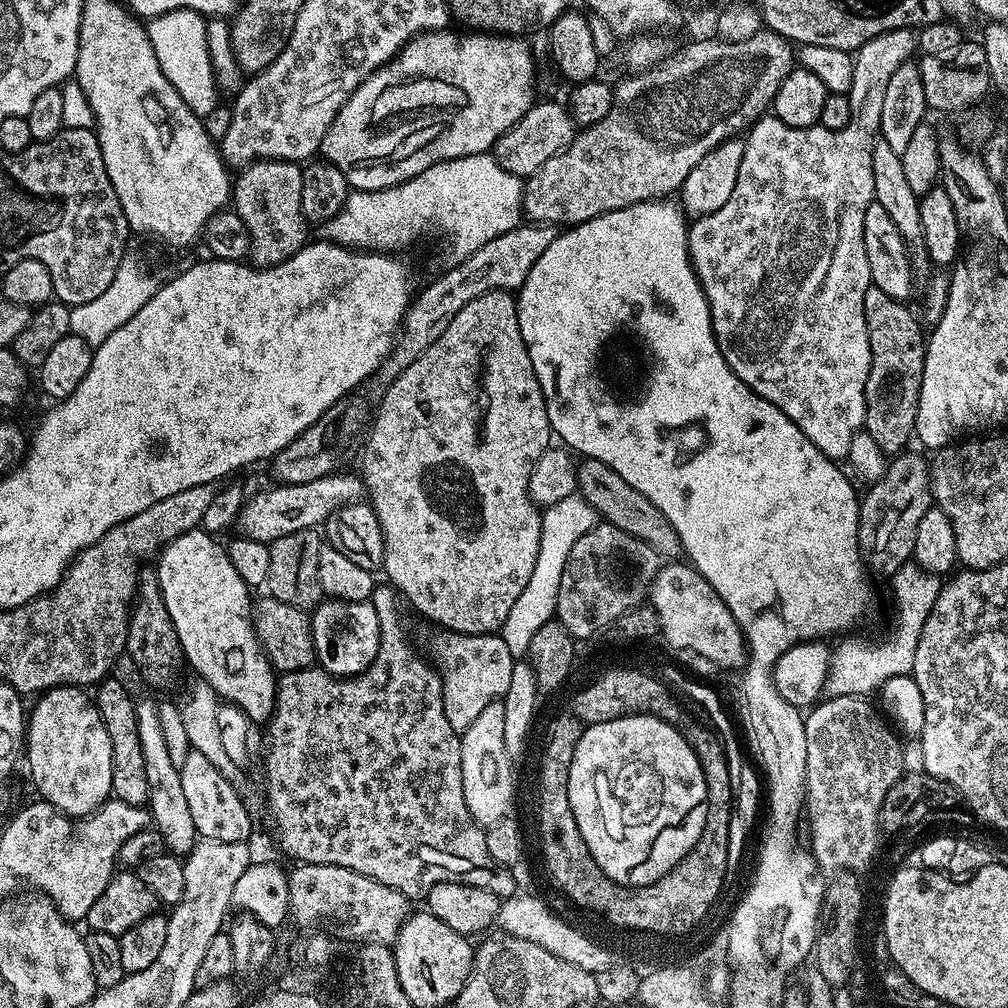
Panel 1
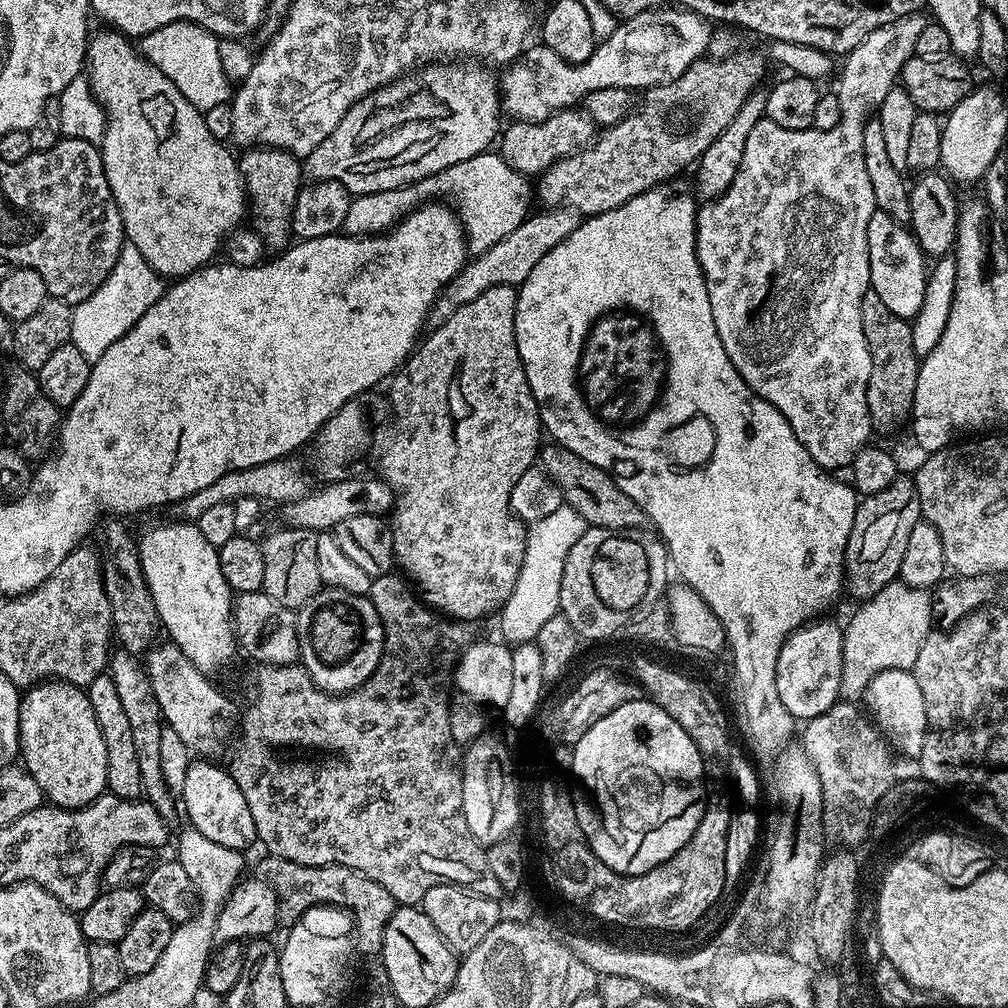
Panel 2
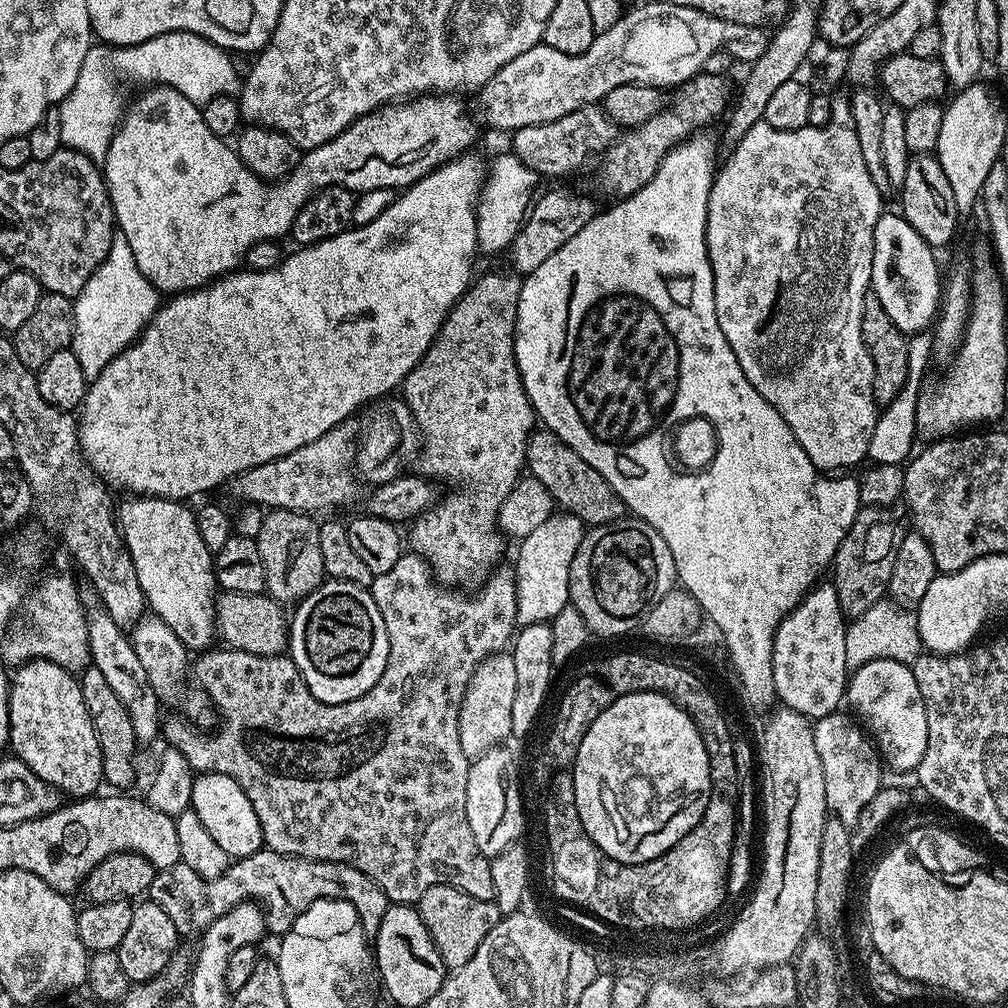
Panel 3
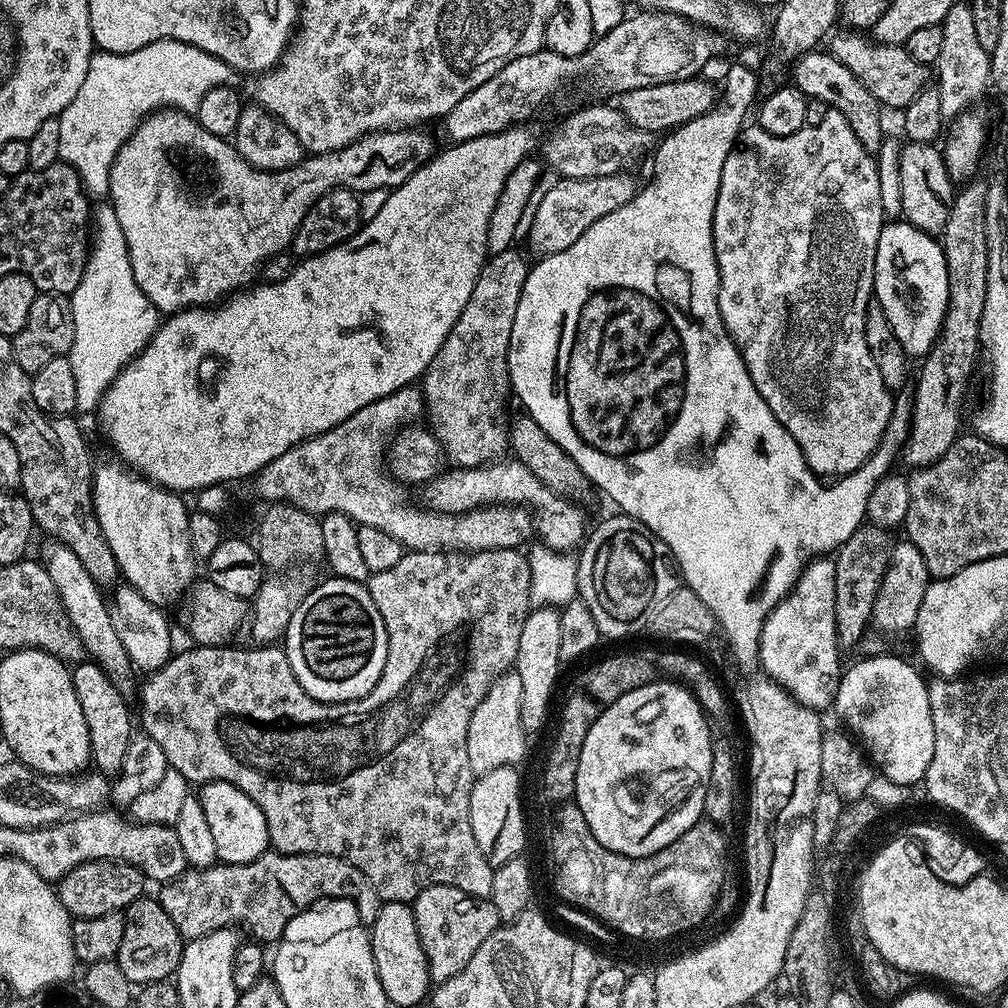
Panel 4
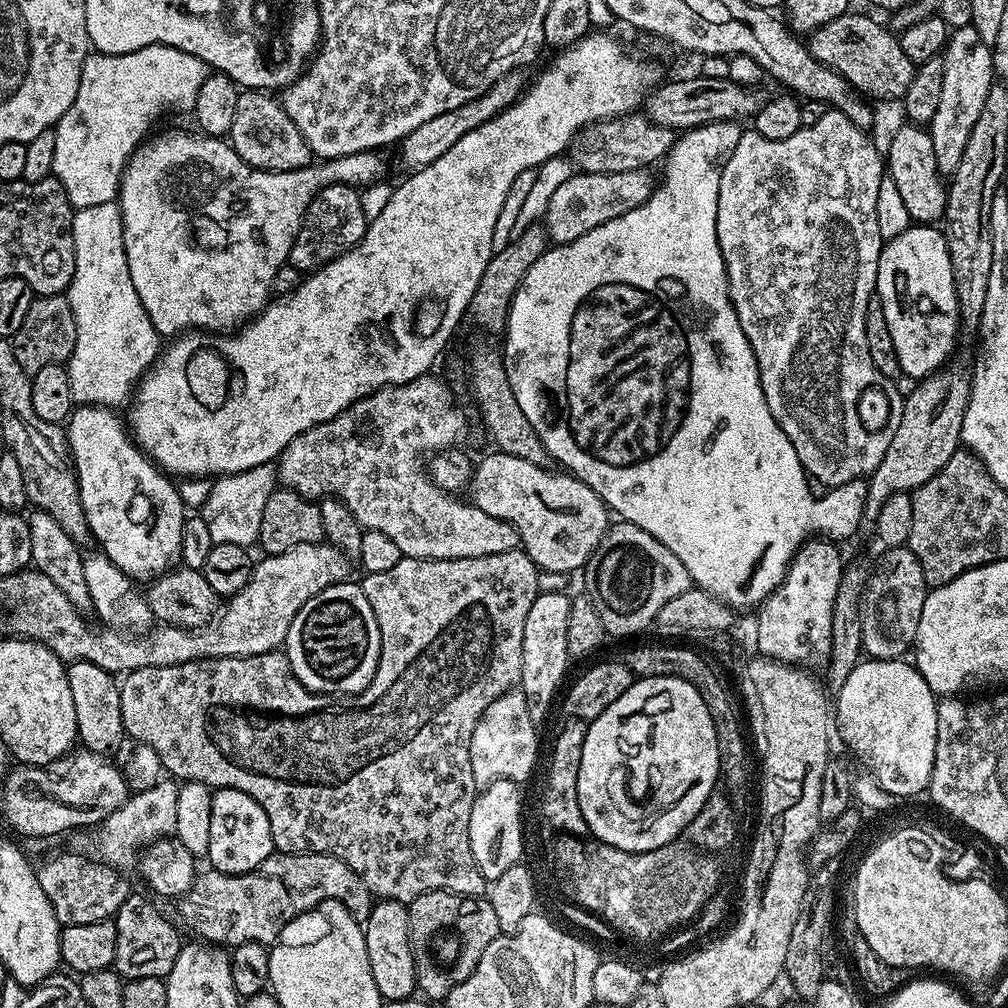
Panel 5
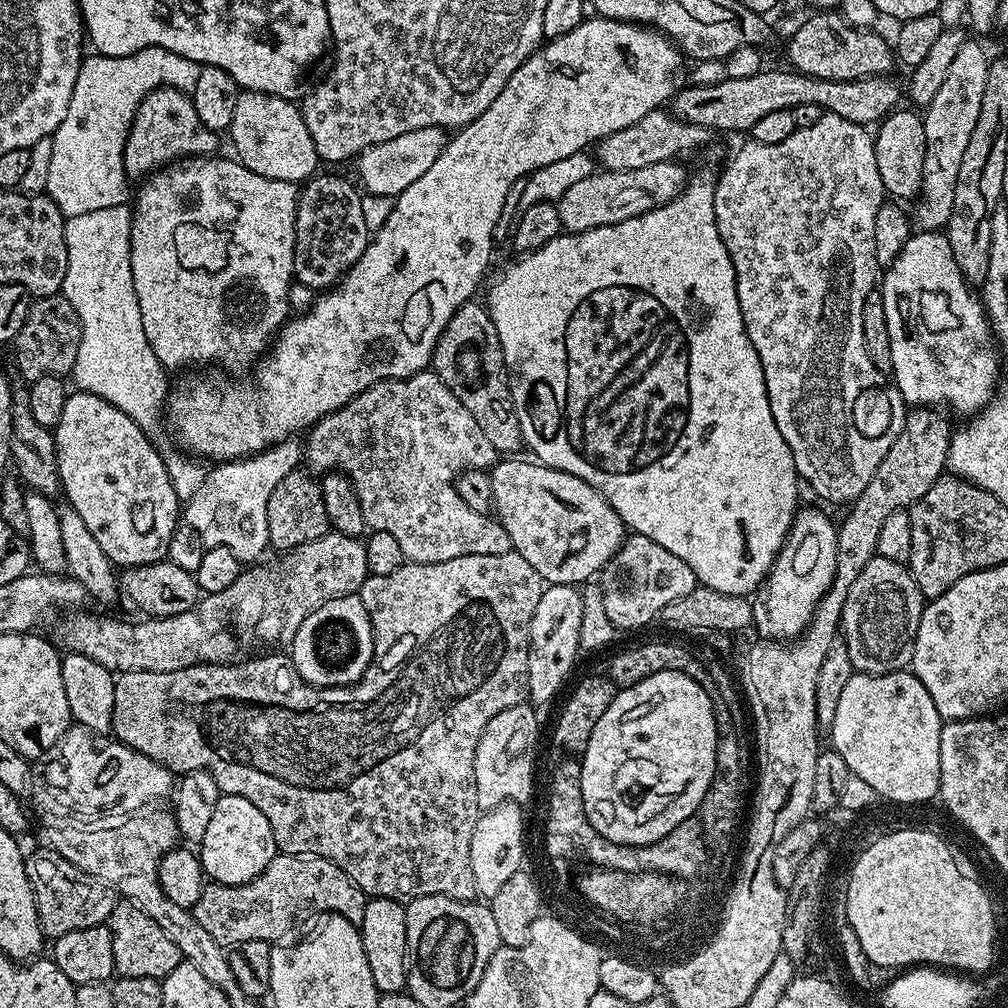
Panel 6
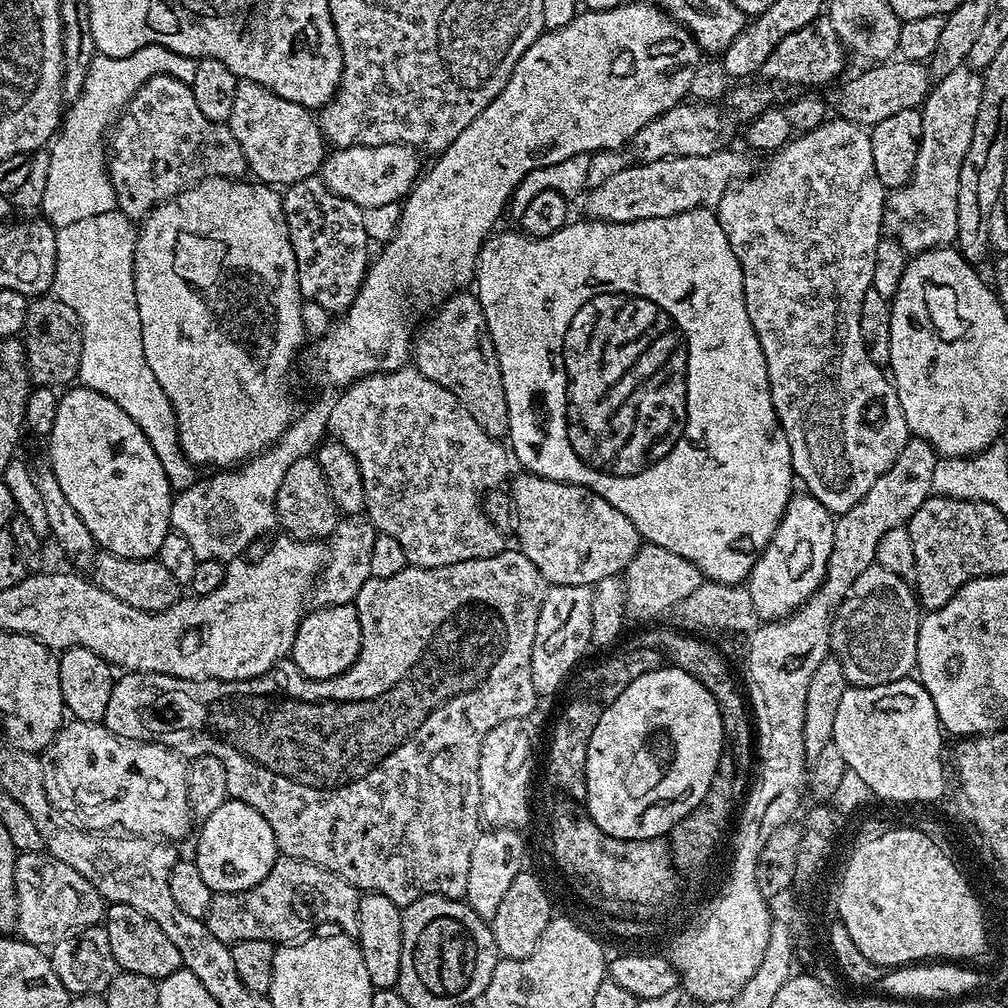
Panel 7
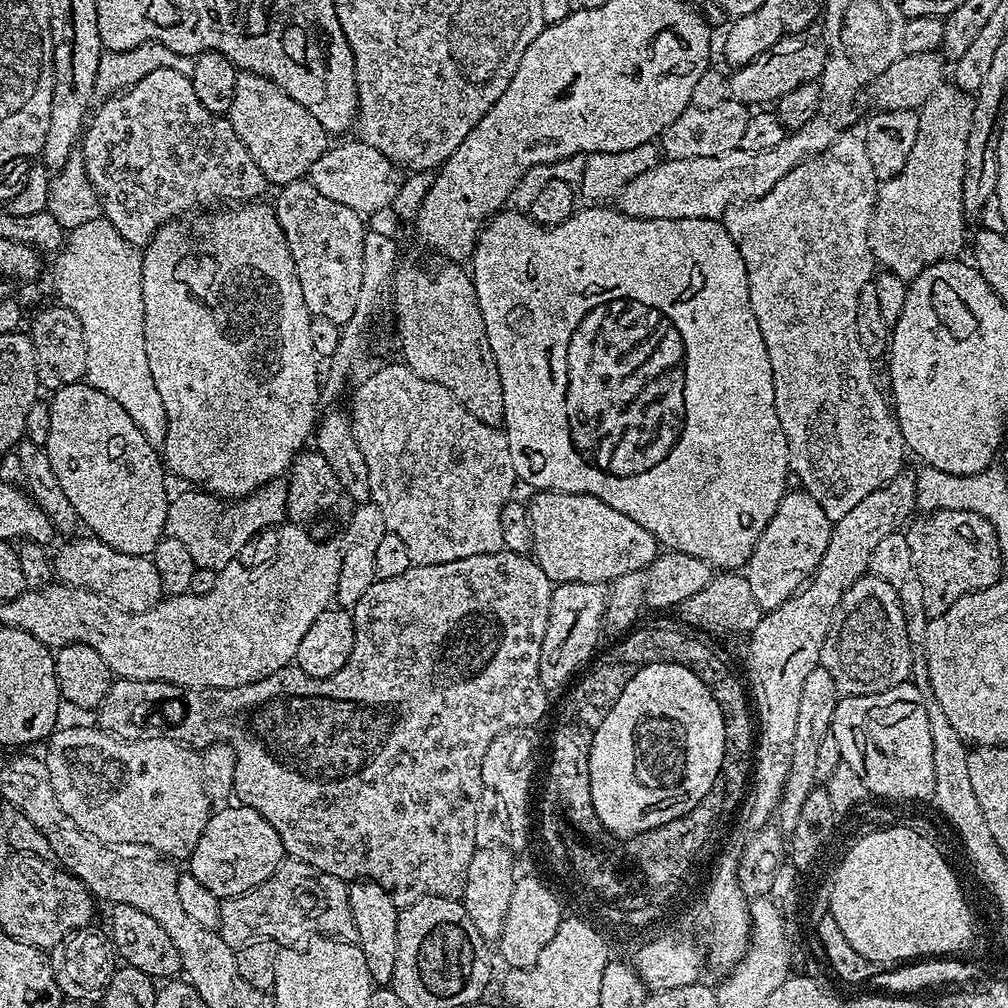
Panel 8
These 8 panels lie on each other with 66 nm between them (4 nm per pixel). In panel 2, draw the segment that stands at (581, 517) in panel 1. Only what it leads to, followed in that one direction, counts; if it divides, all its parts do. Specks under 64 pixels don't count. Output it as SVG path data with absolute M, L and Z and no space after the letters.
M567 506L554 510L554 514L546 514L546 518L531 521L527 529L522 566L518 570L518 582L510 598L498 612L500 632L505 636L501 637L509 645L533 643L541 627L559 613L566 554L570 554L570 546L574 546L574 542L578 542L578 538L582 538L582 534L589 527L582 514L578 514L578 510Z

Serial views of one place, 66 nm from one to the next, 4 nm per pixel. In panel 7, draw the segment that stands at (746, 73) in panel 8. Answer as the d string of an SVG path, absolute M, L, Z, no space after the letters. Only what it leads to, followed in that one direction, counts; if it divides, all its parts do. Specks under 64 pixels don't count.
M817 18L802 30L788 32L774 46L770 58L761 66L759 75L765 81L775 82L777 85L784 84L828 84L831 85L836 75L844 68L845 45L839 36L836 35L831 20Z

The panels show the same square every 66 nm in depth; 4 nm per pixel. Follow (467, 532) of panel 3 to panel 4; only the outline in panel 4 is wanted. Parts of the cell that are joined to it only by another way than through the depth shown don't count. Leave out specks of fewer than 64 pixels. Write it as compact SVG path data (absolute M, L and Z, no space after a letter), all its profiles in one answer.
M511 246L485 260L470 302L458 314L458 322L446 334L446 342L442 342L422 377L427 419L432 419L431 427L445 457L461 468L491 464L509 451L510 420L507 415L504 417L504 399L510 396L508 347L518 298L530 267L530 260L517 248Z

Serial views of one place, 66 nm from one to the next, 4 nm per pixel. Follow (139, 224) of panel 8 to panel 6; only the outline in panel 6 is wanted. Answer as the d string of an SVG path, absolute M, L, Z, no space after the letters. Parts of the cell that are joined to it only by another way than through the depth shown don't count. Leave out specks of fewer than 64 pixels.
M174 87L155 88L136 108L124 147L124 171L129 177L144 178L181 158L211 156L217 151L220 139L198 118L189 93Z

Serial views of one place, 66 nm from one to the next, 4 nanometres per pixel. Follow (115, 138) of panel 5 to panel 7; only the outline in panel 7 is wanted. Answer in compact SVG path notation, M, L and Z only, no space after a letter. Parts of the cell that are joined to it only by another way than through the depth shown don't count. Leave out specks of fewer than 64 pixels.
M161 44L134 50L134 54L126 54L122 58L99 54L93 56L90 70L86 70L82 94L71 101L63 115L62 127L50 144L50 171L39 206L43 219L52 222L55 221L55 216L75 218L116 210L116 191L108 179L106 163L106 137L110 129L121 111L132 101L134 94L138 94L138 90L150 82L150 78L173 76L192 85L195 69L196 60L193 57L163 48Z

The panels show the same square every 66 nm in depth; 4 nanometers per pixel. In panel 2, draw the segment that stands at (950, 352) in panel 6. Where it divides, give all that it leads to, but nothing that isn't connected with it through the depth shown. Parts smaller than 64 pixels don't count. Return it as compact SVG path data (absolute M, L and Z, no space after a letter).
M877 211L866 226L866 242L870 250L870 288L875 296L898 318L913 321L926 295L929 261L916 237L903 223L882 211Z

